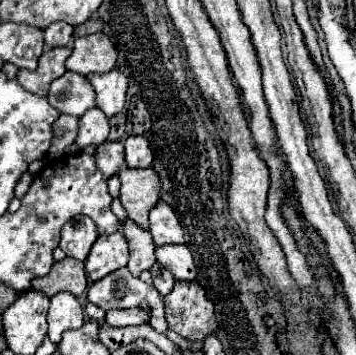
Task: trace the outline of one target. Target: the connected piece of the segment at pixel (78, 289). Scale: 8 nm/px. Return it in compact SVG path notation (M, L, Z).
M65 258L61 262L55 262L49 276L35 278L31 282L31 288L37 292L43 292L45 296L55 296L57 292L71 292L73 296L81 296L87 288L87 276L81 260Z

